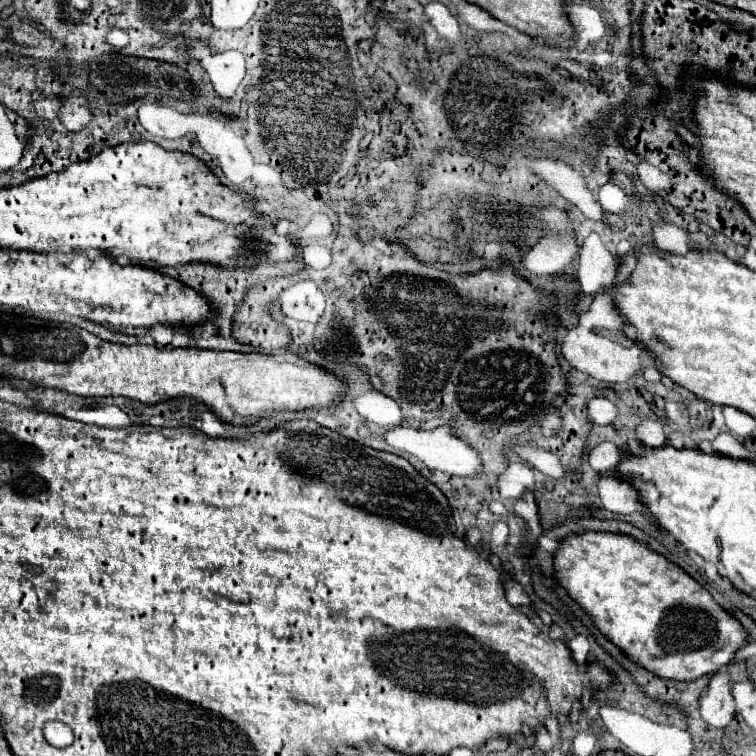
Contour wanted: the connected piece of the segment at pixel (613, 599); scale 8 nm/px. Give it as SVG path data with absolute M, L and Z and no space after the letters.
M613 532L571 534L559 542L557 552L553 554L553 568L555 582L587 612L597 630L629 656L631 662L665 680L697 680L701 676L711 676L727 666L735 652L745 644L747 634L743 626L727 614L699 582L629 536Z

